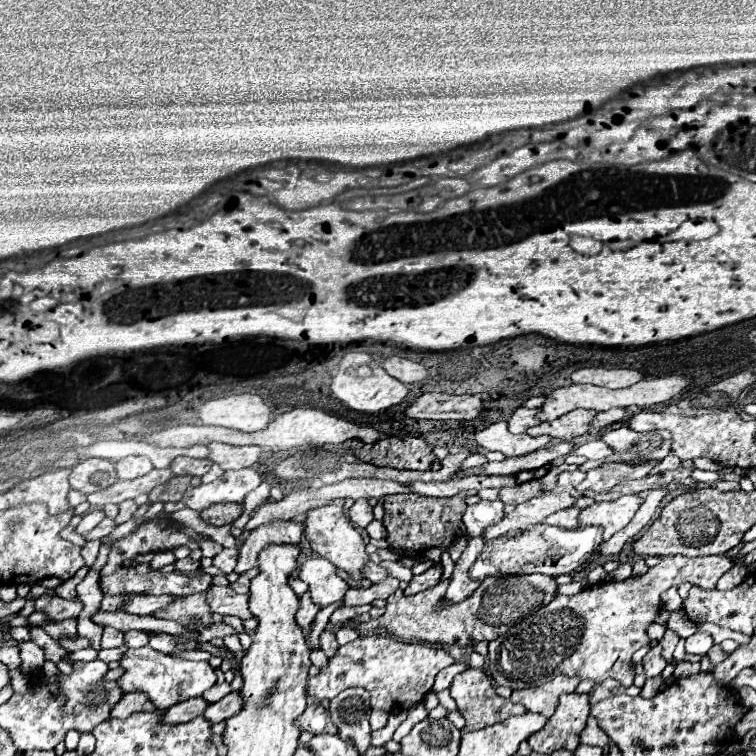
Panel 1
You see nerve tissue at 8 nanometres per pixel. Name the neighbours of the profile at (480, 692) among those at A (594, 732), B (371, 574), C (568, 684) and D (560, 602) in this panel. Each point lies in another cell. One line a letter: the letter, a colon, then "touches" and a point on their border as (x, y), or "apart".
A: apart
B: apart
C: touches (518, 704)
D: touches (491, 679)

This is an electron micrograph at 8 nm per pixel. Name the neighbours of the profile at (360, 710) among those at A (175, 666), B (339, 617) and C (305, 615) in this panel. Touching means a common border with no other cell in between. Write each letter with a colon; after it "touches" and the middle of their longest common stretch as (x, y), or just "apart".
A: apart
B: apart
C: apart

